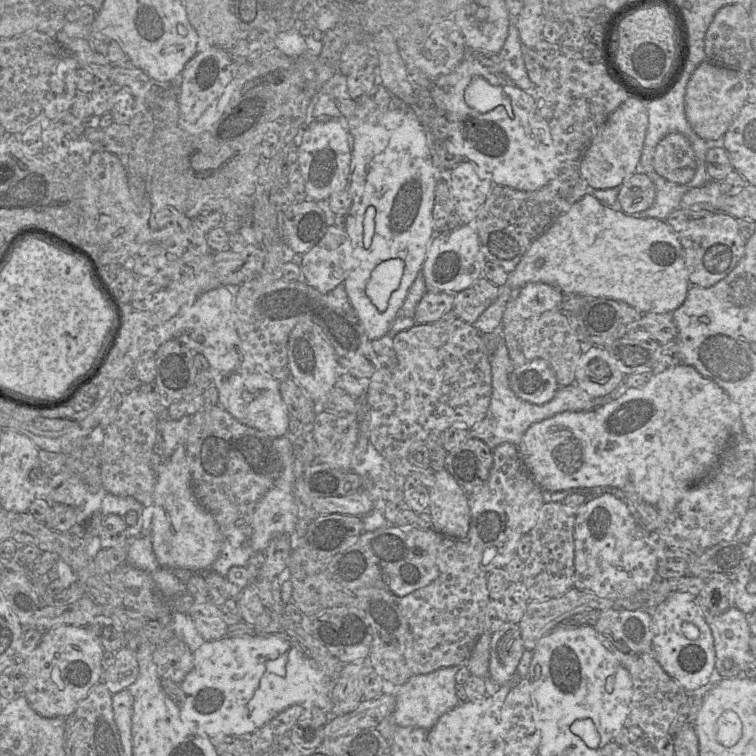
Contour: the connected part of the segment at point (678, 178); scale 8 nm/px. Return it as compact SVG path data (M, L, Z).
M681 133L666 135L655 148L653 168L658 175L672 183L689 183L697 168L697 159L690 141Z

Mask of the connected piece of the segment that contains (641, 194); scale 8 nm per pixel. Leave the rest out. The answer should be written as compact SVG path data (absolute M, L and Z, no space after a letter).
M637 170L619 187L617 205L627 214L640 213L652 206L656 189L651 179Z

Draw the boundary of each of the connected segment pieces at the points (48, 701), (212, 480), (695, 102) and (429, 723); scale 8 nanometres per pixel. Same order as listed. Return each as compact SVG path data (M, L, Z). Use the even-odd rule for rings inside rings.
M59 625L43 633L36 649L24 660L26 680L23 695L30 707L39 715L47 718L70 716L89 694L91 688L102 681L102 656L104 649L98 639L87 627Z
M219 405L204 407L191 416L185 448L192 491L233 547L241 547L249 541L258 502L283 476L283 461L272 440L239 422Z
M711 61L699 65L693 72L685 93L685 114L694 132L705 141L723 138L739 111L747 103L750 86L748 75L742 71Z
M466 664L441 668L429 674L412 675L396 688L396 704L390 715L392 722L400 727L431 729L443 714L460 703L456 696L455 676L463 666Z

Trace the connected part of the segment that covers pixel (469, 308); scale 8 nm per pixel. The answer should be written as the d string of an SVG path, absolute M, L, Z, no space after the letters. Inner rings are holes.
M481 276L454 297L453 311L458 318L474 324L482 312L498 297L501 287Z

